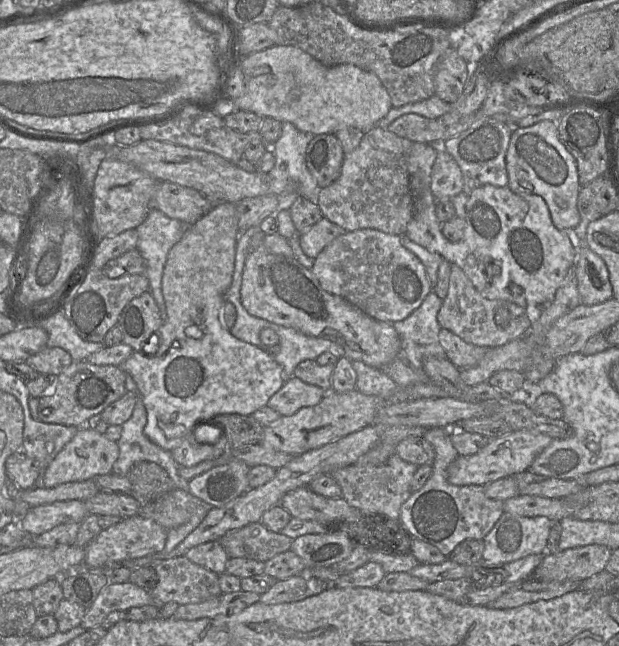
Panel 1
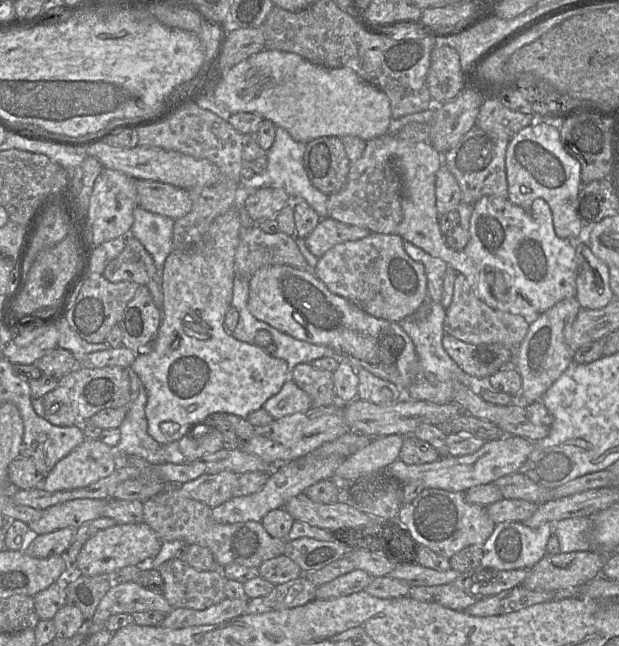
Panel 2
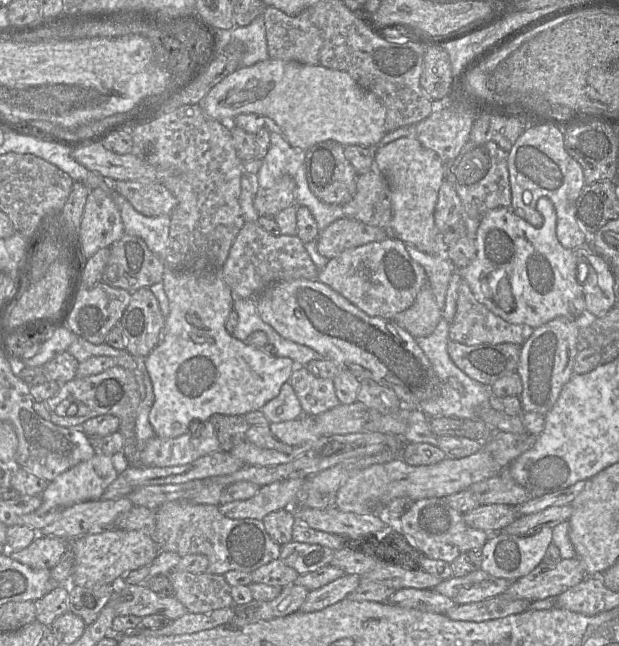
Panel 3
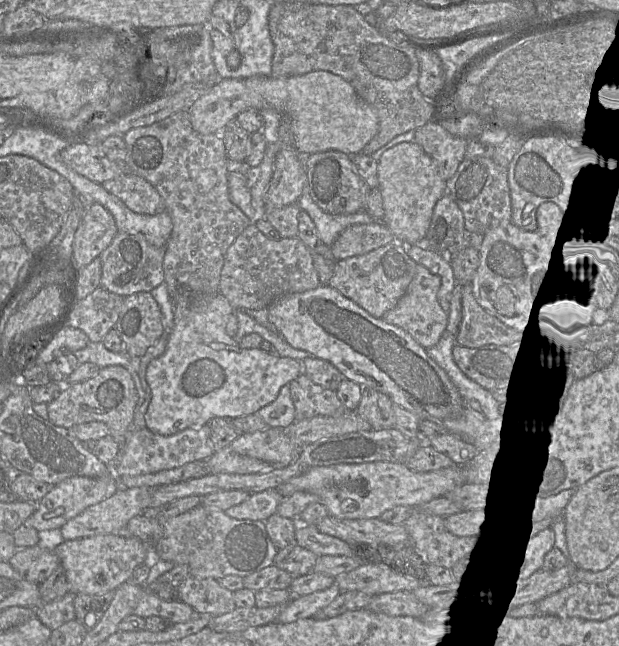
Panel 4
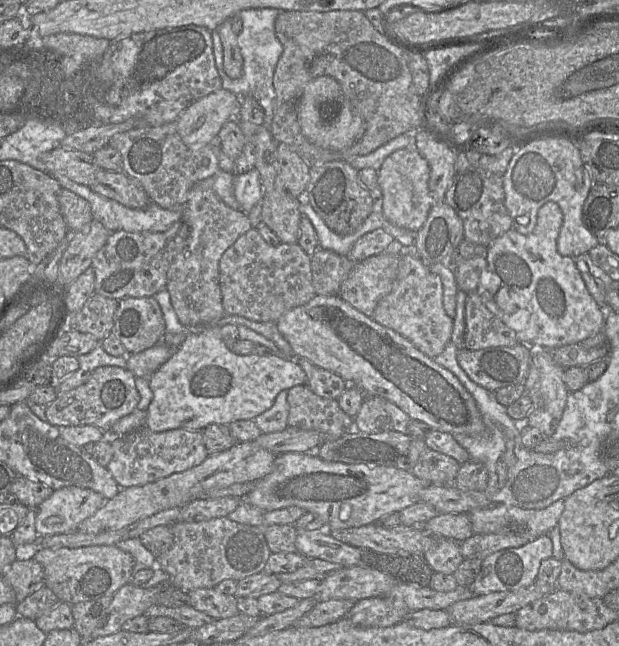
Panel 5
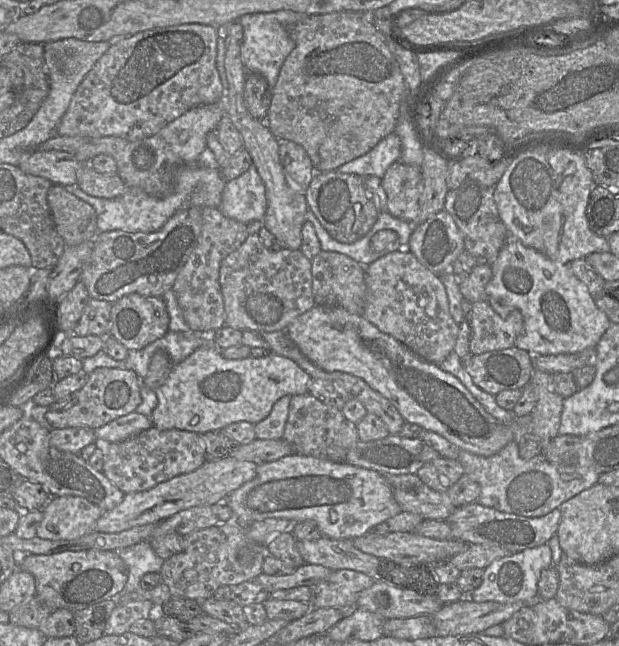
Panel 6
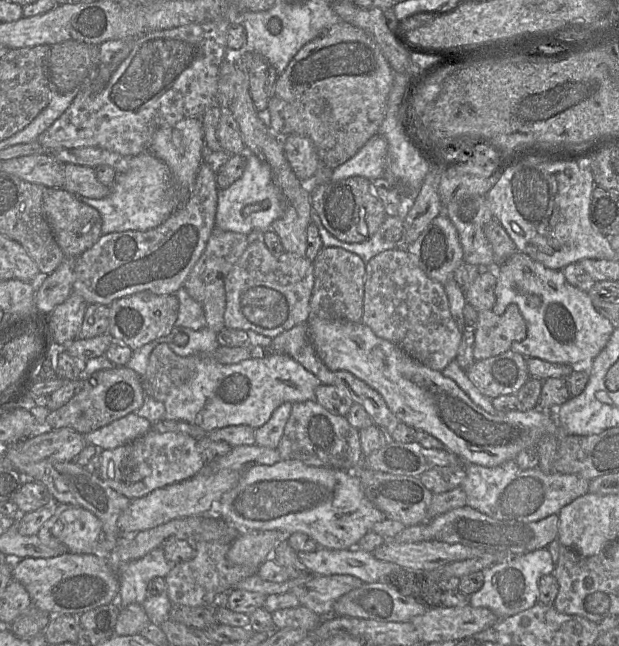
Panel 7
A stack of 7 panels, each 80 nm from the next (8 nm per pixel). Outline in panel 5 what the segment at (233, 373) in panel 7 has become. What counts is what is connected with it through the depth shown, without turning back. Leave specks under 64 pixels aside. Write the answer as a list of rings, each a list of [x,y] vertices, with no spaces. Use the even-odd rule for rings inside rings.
[[[213,324],[191,330],[172,357],[149,377],[154,397],[147,409],[145,425],[151,431],[202,431],[211,424],[254,420],[271,408],[282,390],[307,383],[296,357],[237,355],[220,338],[220,328]]]

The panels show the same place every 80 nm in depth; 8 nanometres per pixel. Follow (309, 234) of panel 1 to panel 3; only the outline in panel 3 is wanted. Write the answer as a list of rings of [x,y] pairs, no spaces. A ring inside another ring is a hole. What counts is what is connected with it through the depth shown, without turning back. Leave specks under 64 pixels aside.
[[[341,218],[319,232],[316,239],[317,251],[320,255],[331,259],[346,249],[383,241],[389,234],[386,230],[376,226]]]

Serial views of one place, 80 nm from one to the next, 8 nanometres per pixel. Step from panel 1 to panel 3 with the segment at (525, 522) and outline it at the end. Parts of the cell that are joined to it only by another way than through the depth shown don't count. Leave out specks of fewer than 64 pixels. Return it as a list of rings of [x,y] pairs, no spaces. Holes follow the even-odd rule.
[[[548,527],[527,537],[514,536],[503,532],[490,534],[481,549],[482,562],[480,569],[493,577],[513,582],[529,574],[542,562],[552,540],[553,528]]]

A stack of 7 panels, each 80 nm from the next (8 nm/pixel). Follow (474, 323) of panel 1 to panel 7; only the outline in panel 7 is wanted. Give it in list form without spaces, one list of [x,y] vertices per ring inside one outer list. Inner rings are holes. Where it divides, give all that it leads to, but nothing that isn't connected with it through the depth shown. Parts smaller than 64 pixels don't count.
[[[510,304],[502,315],[480,310],[474,332],[474,358],[484,360],[504,353],[514,341],[522,341],[526,335],[526,322],[517,305]]]

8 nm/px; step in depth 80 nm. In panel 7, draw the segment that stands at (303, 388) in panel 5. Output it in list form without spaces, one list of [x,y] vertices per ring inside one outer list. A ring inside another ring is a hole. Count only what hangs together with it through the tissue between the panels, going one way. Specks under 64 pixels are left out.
[[[316,399],[292,403],[290,417],[277,447],[281,460],[298,460],[309,466],[354,472],[362,466],[359,430],[346,417],[334,414]]]

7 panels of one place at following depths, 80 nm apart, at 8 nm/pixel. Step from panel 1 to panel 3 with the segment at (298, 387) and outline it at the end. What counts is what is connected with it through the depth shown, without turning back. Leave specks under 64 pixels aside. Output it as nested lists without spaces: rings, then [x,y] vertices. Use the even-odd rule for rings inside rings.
[[[289,382],[281,387],[279,395],[260,410],[270,423],[295,420],[304,415],[301,404]]]

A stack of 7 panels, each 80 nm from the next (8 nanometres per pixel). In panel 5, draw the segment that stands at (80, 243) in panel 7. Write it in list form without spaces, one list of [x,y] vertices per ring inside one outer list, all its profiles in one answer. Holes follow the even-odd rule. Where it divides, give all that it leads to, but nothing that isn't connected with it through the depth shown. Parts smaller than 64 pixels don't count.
[[[61,188],[59,191],[59,205],[71,233],[87,228],[94,219],[89,202],[68,189]]]

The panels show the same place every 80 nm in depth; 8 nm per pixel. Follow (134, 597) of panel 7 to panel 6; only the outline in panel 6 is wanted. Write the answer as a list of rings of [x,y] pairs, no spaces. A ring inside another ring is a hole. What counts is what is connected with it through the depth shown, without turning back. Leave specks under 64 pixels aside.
[[[140,541],[134,545],[121,548],[118,553],[124,561],[128,572],[128,578],[122,594],[136,592],[140,588],[141,578],[147,573],[160,573],[164,562],[154,552],[148,541]]]

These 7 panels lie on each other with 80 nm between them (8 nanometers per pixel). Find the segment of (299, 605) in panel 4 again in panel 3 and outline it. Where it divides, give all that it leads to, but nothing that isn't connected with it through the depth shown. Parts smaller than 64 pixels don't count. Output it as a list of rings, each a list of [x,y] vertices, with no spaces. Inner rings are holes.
[[[344,574],[318,589],[309,591],[298,611],[308,613],[322,610],[346,598],[360,583],[361,576]]]

